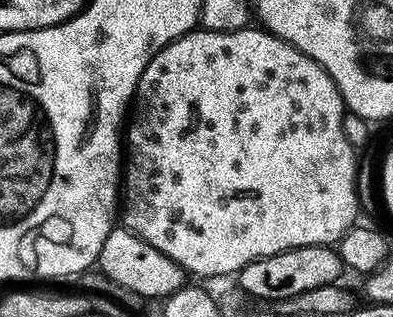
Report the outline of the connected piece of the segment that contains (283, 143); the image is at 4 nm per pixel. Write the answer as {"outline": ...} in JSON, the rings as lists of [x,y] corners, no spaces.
{"outline":[[[246,25],[237,31],[207,31],[204,29],[194,29],[188,31],[183,37],[171,41],[167,46],[162,47],[155,57],[143,69],[143,73],[137,82],[137,93],[131,100],[131,114],[127,119],[127,130],[123,135],[123,194],[119,199],[119,219],[128,229],[135,232],[143,241],[147,241],[159,253],[171,257],[171,261],[179,264],[190,276],[193,275],[229,275],[242,271],[251,261],[271,257],[275,253],[283,253],[287,249],[299,249],[307,245],[336,245],[340,243],[342,237],[348,233],[350,227],[358,222],[357,219],[357,159],[355,148],[349,143],[344,133],[344,117],[347,108],[335,81],[324,69],[318,65],[311,57],[304,55],[299,49],[295,49],[286,39],[281,39],[277,35],[262,29],[257,25]]]}

